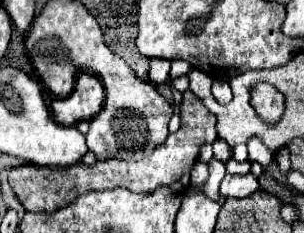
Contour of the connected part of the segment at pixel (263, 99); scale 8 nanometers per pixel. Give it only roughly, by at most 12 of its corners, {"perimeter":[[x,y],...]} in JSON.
{"perimeter":[[257,81],[251,105],[263,123],[275,125],[285,97],[273,85]]}

